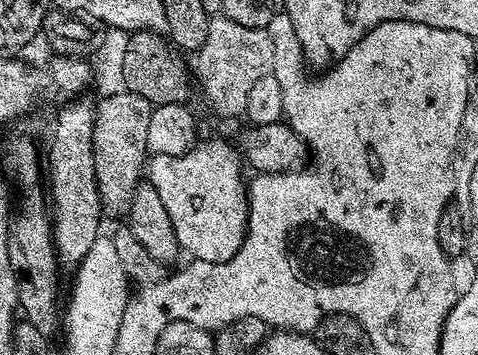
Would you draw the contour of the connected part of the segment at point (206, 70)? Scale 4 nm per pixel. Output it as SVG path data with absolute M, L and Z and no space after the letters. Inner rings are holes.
M209 16L206 43L202 43L202 47L196 50L194 60L196 77L213 111L224 117L243 118L254 82L270 72L273 59L274 43L270 43L267 29L246 27L229 17Z

